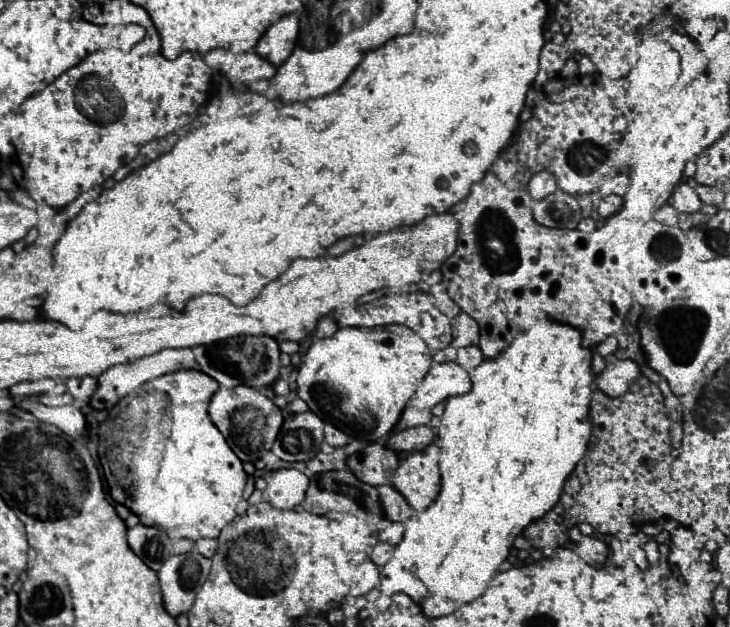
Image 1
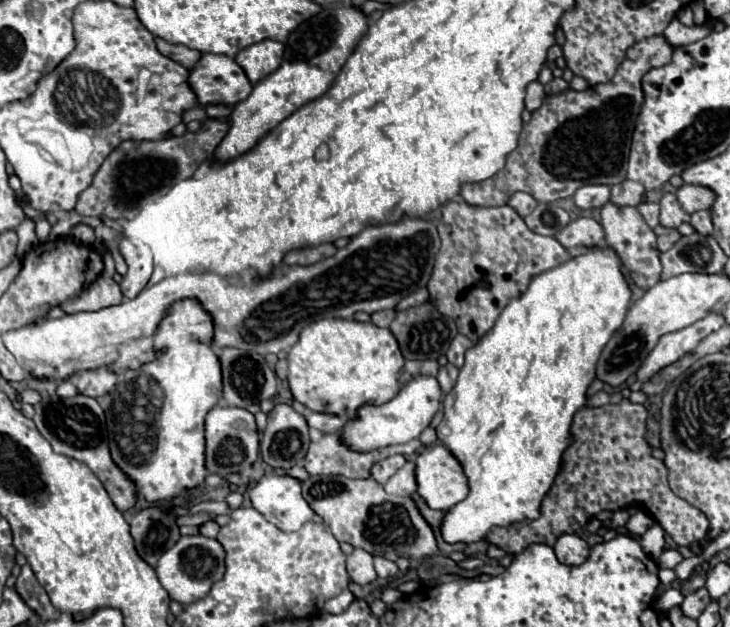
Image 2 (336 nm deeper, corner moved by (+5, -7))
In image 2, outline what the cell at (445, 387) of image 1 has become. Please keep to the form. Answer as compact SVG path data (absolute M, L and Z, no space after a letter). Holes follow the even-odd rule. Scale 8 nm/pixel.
M420 375L410 383L406 383L388 403L382 405L364 403L356 411L354 419L348 419L346 425L342 427L340 443L346 445L350 451L360 451L360 453L382 449L388 445L408 443L416 439L430 425L434 413L440 409L440 399L442 399L442 391L438 389L438 381L434 381L434 377Z

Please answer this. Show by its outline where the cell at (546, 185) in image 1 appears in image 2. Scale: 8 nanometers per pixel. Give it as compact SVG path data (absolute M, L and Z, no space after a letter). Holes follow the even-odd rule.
M514 193L514 195L510 197L508 205L510 205L510 207L512 207L520 217L526 217L526 215L534 209L536 199L534 199L534 197L530 197L528 193Z

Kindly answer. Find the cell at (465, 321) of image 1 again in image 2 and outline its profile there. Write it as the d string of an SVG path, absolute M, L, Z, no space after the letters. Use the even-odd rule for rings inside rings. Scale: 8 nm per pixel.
M456 335L456 337L454 337L454 341L450 343L448 353L446 353L448 361L450 361L452 365L456 365L456 367L462 367L464 353L466 353L466 349L468 349L470 345L472 345L472 341L470 341L468 337L464 337L464 335Z

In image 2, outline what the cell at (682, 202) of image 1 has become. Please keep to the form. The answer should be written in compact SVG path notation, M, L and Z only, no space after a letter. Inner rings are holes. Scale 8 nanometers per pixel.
M666 193L660 201L660 225L676 229L682 223L690 221L690 215L678 205L678 199L674 193Z

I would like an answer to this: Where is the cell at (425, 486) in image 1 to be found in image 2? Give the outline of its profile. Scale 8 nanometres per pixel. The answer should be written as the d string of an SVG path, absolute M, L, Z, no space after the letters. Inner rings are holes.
M434 445L416 457L418 493L430 509L452 509L468 495L468 479L462 463L446 445Z

